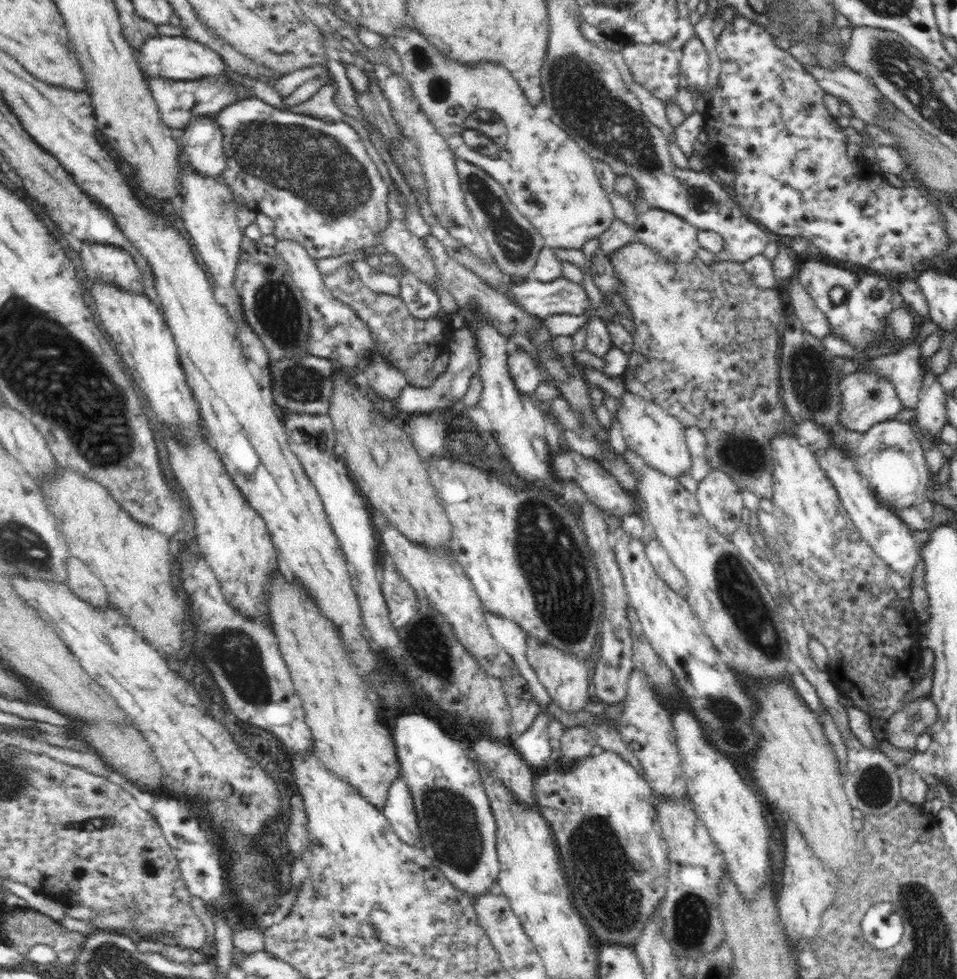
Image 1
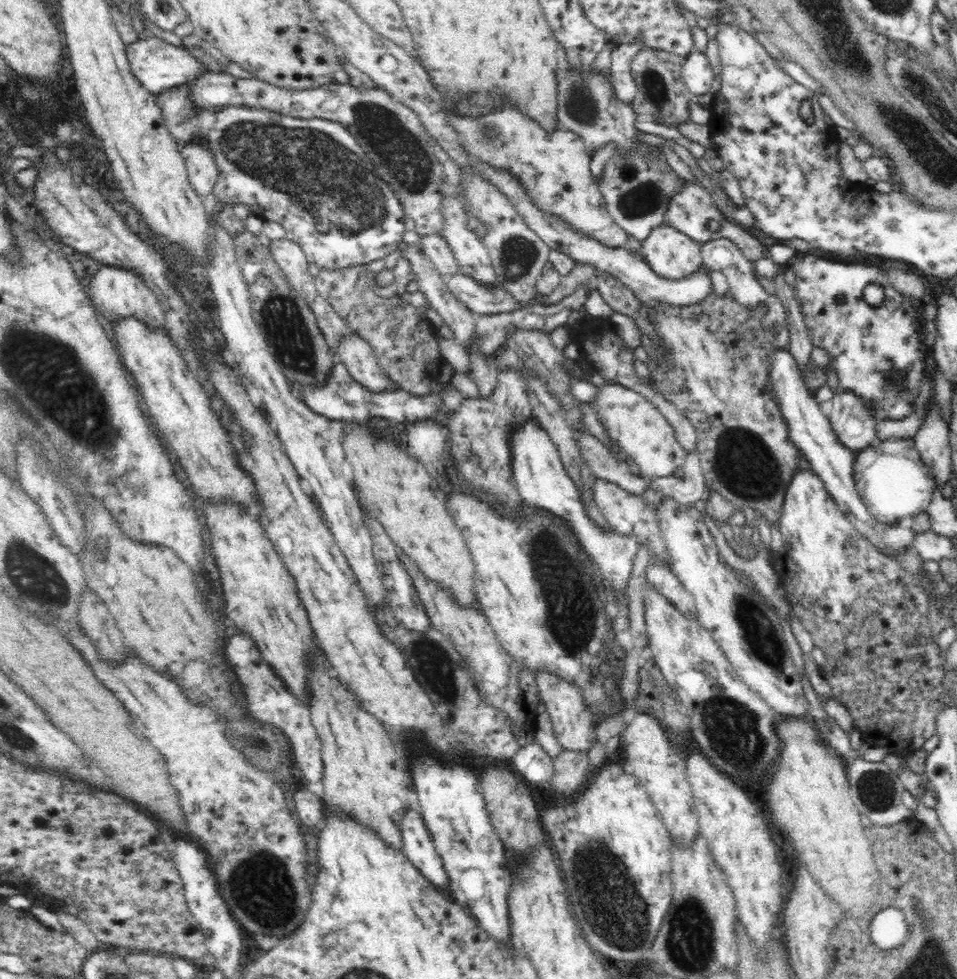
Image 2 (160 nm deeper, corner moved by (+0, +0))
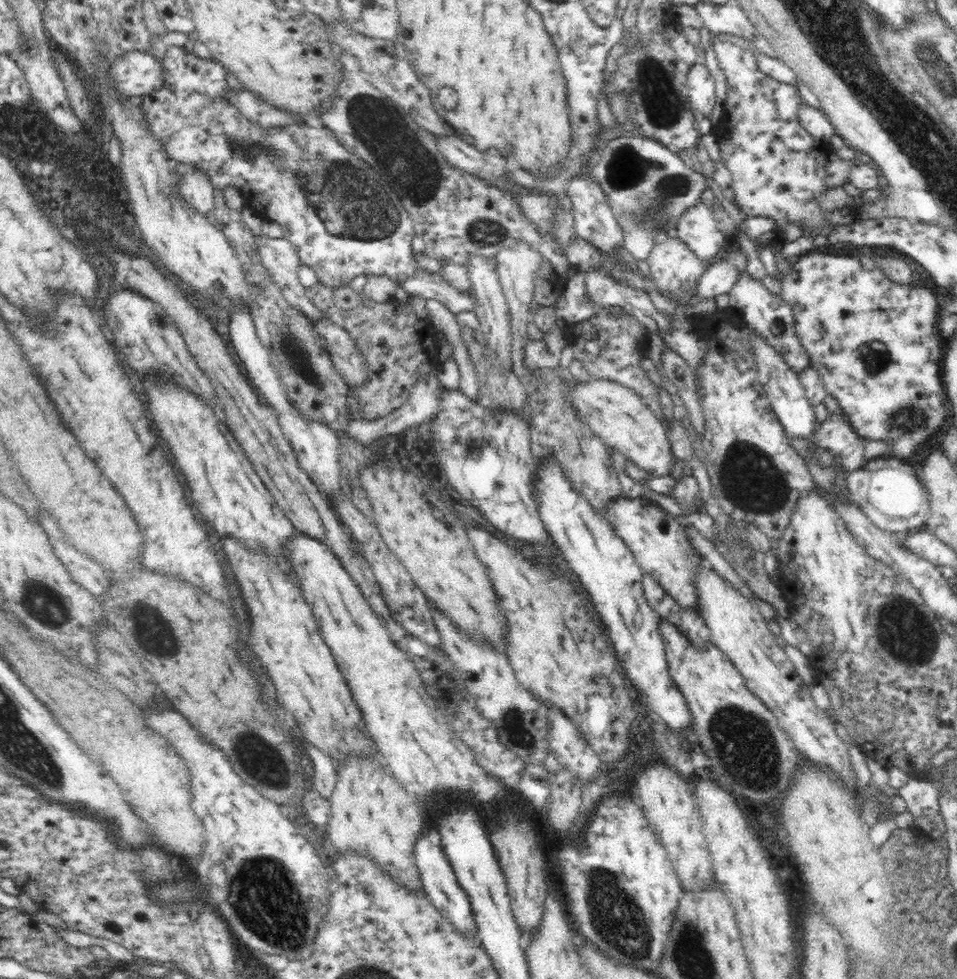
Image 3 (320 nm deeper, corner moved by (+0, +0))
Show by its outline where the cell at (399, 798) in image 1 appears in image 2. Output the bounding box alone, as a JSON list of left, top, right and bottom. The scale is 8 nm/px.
[400,808,451,896]

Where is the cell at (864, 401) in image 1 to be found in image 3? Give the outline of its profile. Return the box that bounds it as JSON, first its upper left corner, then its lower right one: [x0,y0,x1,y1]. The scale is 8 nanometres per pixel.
[809,415,866,474]

